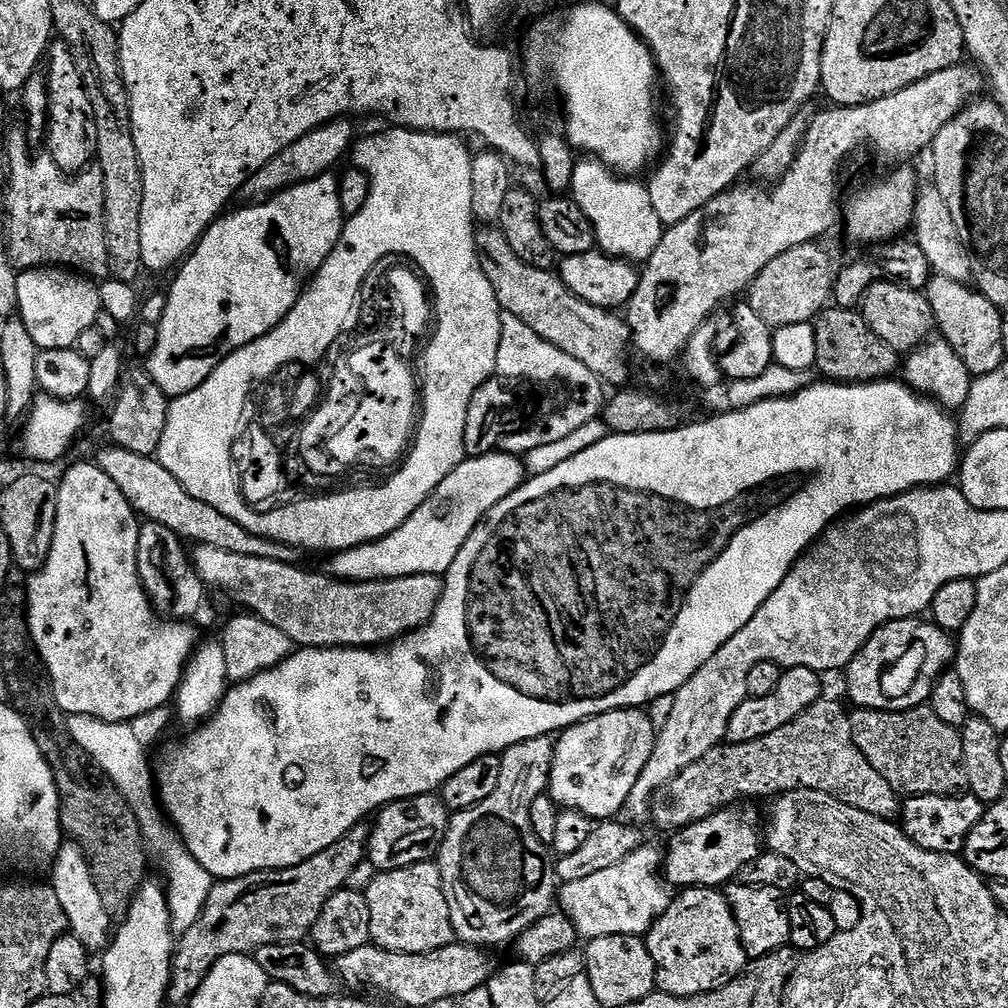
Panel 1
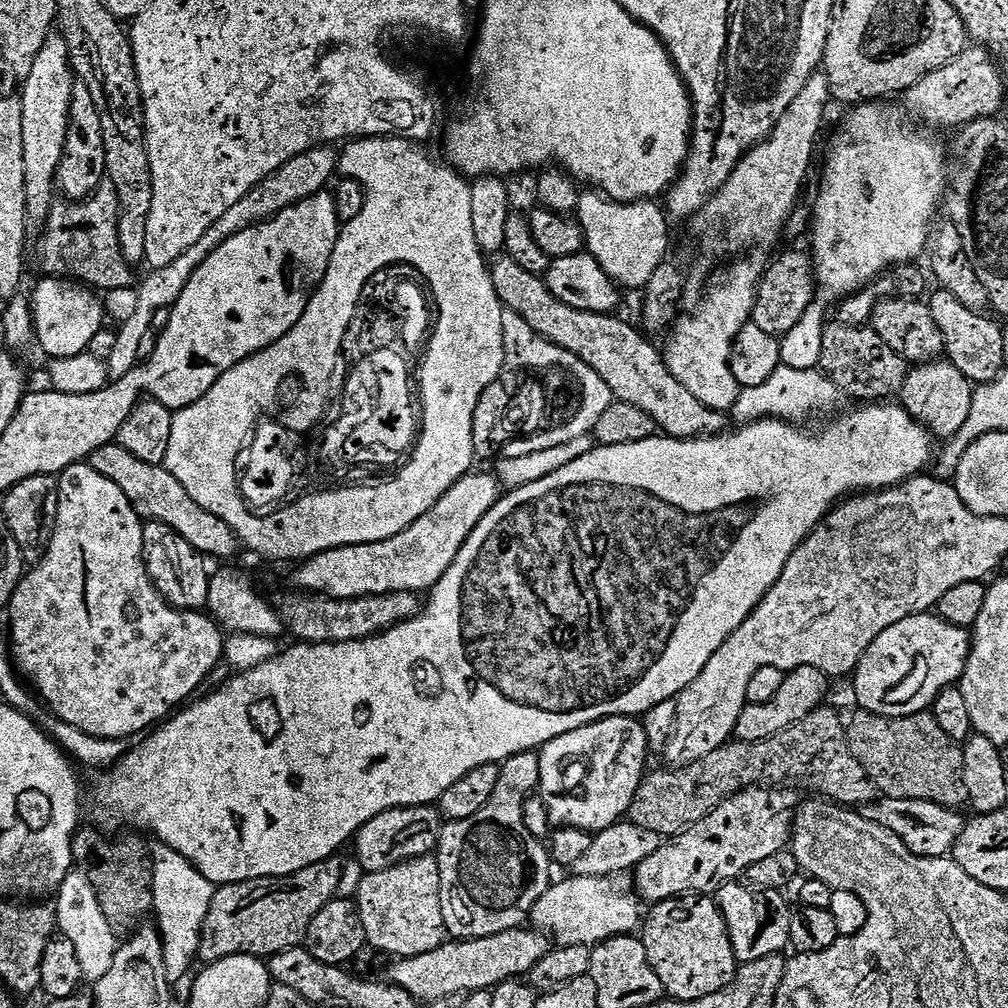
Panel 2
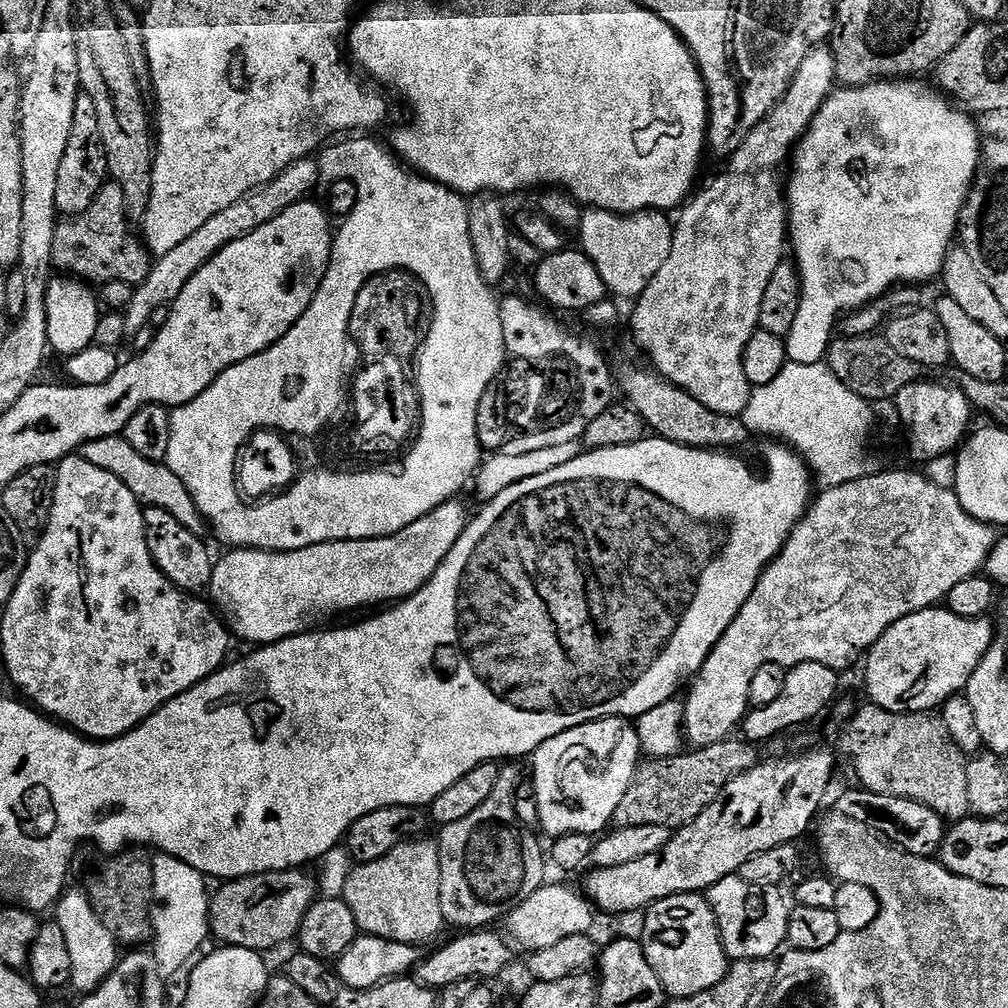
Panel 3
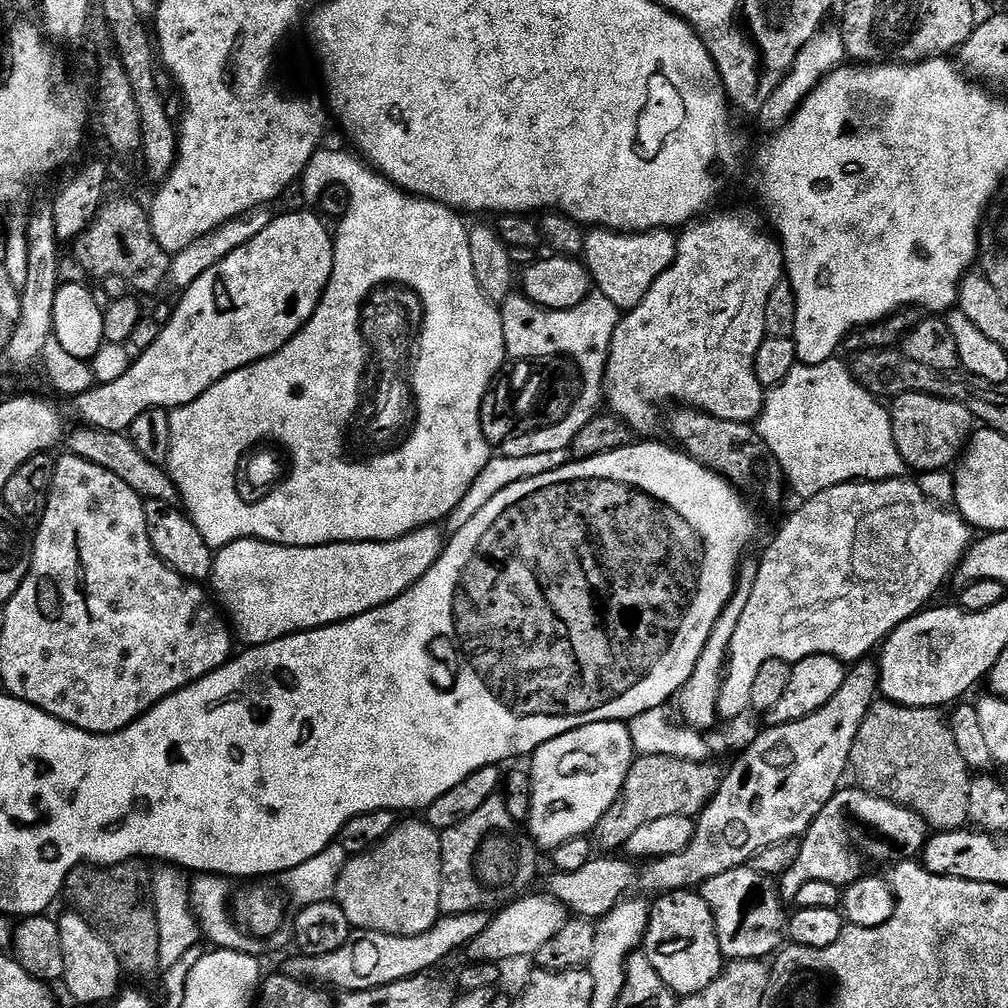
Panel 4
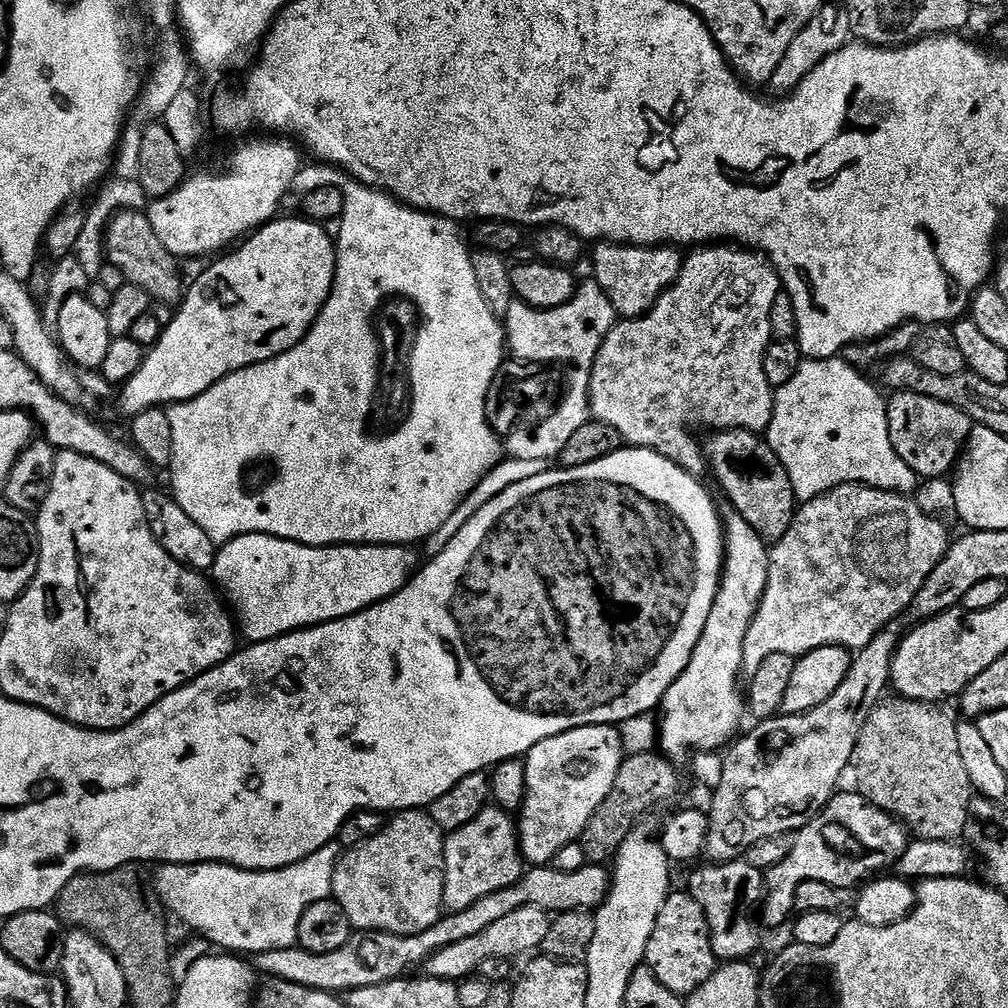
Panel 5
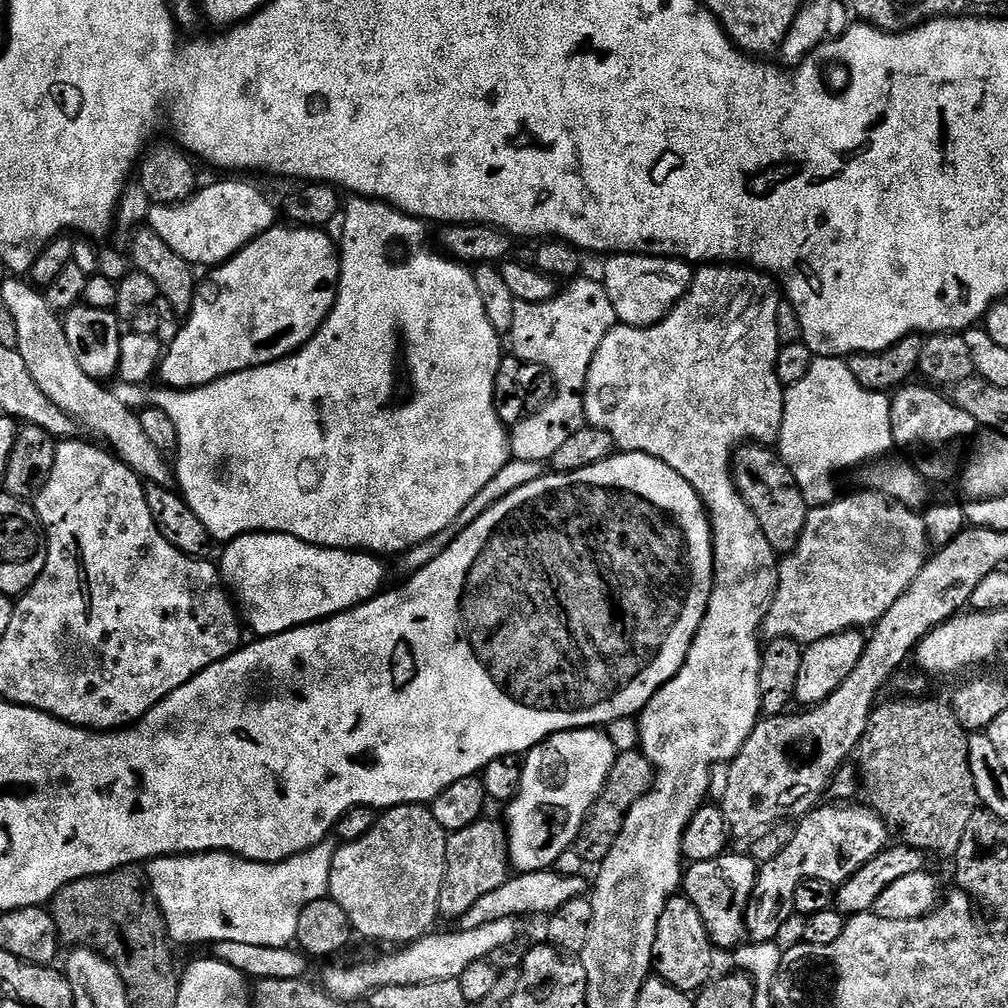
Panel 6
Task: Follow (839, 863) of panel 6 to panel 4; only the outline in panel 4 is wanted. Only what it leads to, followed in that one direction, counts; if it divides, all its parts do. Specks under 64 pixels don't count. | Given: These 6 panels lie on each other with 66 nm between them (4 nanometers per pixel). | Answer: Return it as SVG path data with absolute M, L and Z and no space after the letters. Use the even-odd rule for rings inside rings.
M855 786L841 787L830 798L830 802L826 802L818 818L814 818L814 822L804 833L794 866L790 866L790 870L779 877L778 891L781 901L795 901L798 890L802 890L806 882L830 882L847 886L860 879L860 856L852 852L851 846L844 841L848 836L848 820L857 820L866 831L873 832L880 839L872 848L873 854L884 860L892 860L891 862L919 857L930 837L928 823L914 810L898 806L886 798L878 798Z

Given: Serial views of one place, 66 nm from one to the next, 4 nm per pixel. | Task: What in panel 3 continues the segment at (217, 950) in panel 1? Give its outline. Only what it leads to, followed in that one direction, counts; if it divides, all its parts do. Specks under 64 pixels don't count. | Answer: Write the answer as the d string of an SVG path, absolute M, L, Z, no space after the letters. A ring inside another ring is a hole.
M304 870L286 872L263 872L253 876L243 876L241 880L229 880L219 885L217 892L211 893L211 935L220 939L219 943L233 948L245 948L261 954L268 954L271 948L280 948L287 940L297 939L302 918L306 910L318 898L318 880L315 875L307 876Z

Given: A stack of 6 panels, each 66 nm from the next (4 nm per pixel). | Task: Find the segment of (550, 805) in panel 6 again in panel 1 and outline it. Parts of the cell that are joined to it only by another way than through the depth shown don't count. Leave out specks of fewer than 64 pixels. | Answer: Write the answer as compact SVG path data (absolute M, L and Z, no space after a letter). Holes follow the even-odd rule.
M619 708L592 716L559 733L548 775L547 795L552 796L561 809L578 810L594 822L619 817L656 745L658 728L652 725L646 713L638 708Z

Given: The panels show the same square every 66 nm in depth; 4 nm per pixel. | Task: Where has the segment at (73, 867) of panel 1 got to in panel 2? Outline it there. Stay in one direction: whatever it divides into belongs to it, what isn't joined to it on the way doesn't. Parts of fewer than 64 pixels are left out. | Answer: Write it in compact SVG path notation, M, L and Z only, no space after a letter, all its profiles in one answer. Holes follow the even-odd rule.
M69 871L55 893L56 926L59 935L70 938L70 942L74 942L74 950L78 954L78 963L82 966L84 980L94 986L99 980L106 978L110 966L114 964L118 932L110 926L110 922L106 922L106 914L102 914L102 906L98 906L98 894L94 894L94 886L90 882L87 871L76 871Z

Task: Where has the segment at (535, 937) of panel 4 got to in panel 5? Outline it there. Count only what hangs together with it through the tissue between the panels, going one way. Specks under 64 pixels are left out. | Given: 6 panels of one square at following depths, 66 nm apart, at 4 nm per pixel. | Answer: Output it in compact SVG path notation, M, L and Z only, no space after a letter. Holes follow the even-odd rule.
M523 908L514 910L514 914L506 914L499 922L494 922L489 929L474 934L461 942L451 943L450 946L435 952L430 959L425 961L424 972L427 976L438 977L441 980L458 982L473 975L483 960L492 958L513 959L514 956L524 954L533 949L539 949L545 940L546 932L551 924L549 913L540 908Z

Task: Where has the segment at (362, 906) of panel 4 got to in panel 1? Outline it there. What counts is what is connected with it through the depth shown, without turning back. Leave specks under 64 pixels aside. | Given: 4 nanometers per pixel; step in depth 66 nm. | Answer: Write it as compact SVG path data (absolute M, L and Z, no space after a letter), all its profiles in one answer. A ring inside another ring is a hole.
M427 860L389 872L376 872L363 889L370 906L371 943L402 954L430 954L453 943L450 906L446 902L439 863Z

